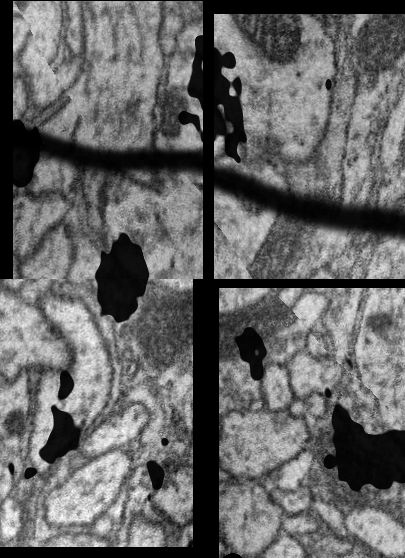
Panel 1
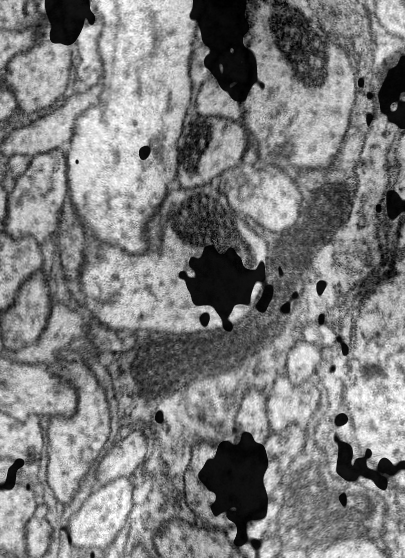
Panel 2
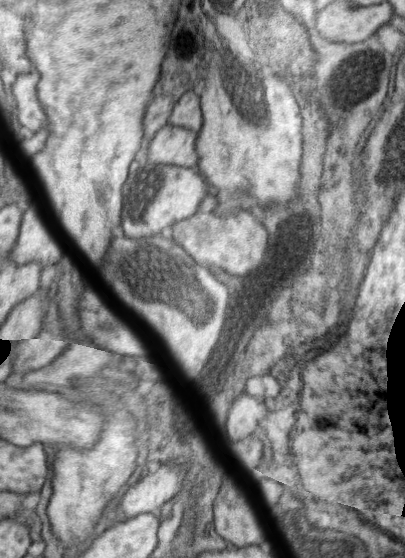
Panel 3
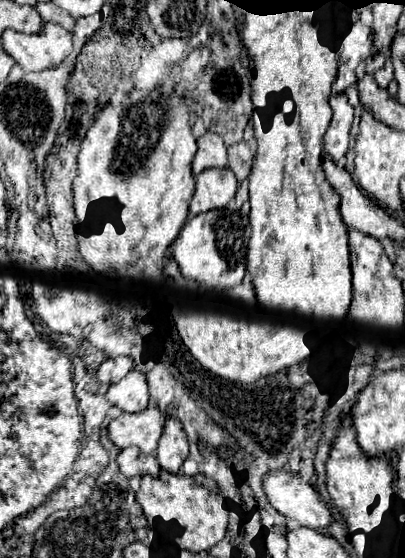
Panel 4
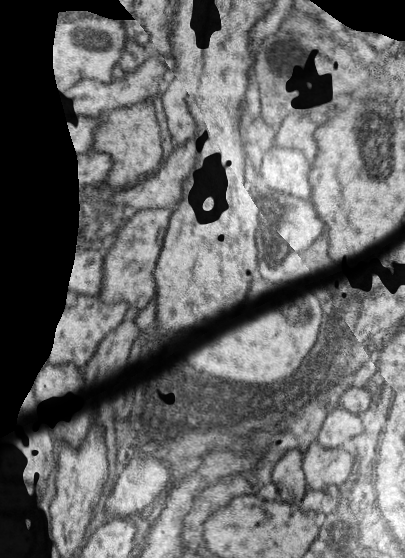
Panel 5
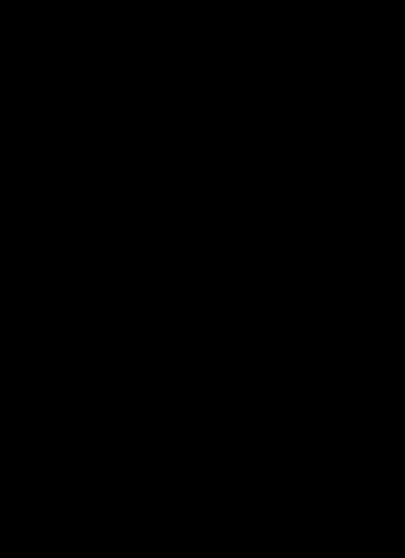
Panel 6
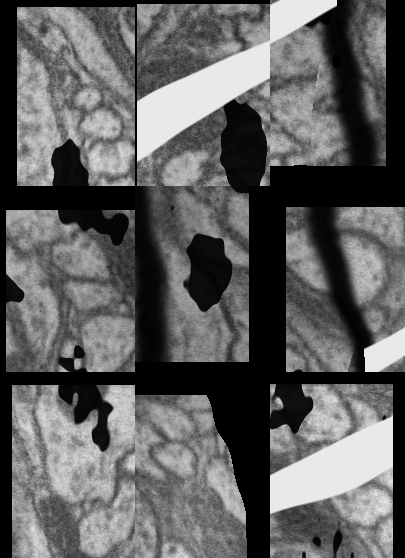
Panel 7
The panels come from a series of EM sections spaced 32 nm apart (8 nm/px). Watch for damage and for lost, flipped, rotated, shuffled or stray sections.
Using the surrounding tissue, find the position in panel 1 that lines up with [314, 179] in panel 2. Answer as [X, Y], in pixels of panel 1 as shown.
[306, 179]

